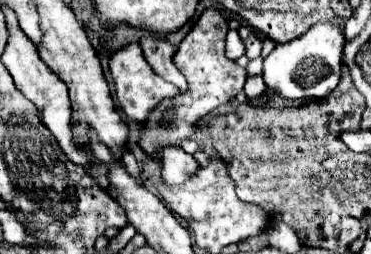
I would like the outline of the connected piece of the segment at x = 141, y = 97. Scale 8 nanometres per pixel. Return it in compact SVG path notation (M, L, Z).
M131 43L131 45L125 45L123 49L119 49L117 53L113 53L111 61L109 61L109 67L111 67L111 75L113 75L113 81L115 81L115 87L117 87L117 101L119 101L119 107L125 111L125 115L129 119L135 119L135 121L147 121L149 113L167 97L177 97L179 95L179 89L171 83L167 83L165 79L161 79L153 69L151 65L147 65L145 57L143 57L143 51L137 43Z

